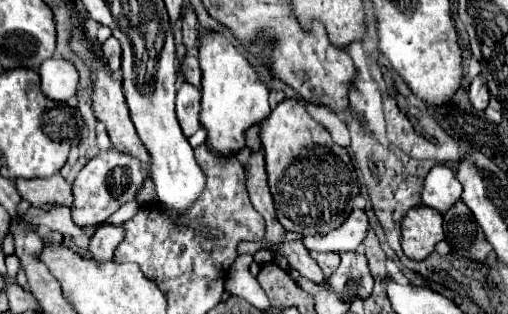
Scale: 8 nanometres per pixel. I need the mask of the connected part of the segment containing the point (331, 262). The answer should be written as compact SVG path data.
M310 251L310 255L320 265L320 269L324 271L326 277L330 277L334 273L334 269L338 267L338 263L340 263L340 255L338 253L316 253L316 251Z

